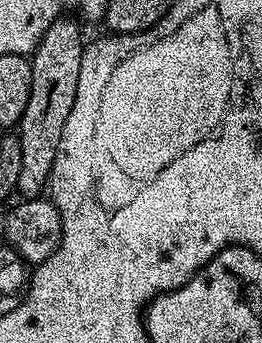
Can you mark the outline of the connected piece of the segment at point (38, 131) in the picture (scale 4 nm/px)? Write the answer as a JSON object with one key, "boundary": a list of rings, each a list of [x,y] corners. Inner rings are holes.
{"boundary":[[[64,17],[53,21],[53,25],[45,29],[41,41],[30,56],[33,85],[29,89],[25,113],[17,124],[17,134],[21,141],[21,177],[17,191],[23,197],[38,196],[48,186],[61,133],[76,96],[85,38],[83,39],[82,29],[71,19],[74,18]]]}

